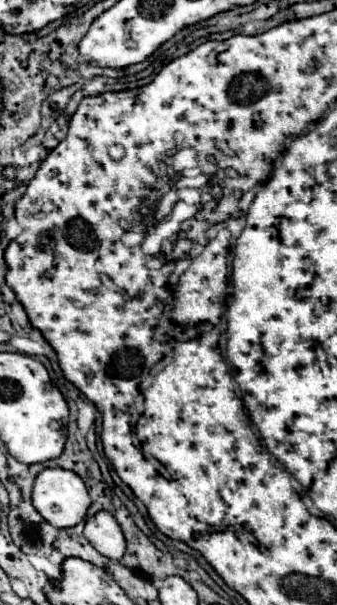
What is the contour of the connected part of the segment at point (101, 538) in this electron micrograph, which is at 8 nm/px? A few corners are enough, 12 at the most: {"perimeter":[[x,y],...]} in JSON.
{"perimeter":[[112,513],[86,519],[84,537],[104,557],[122,559],[126,541]]}

